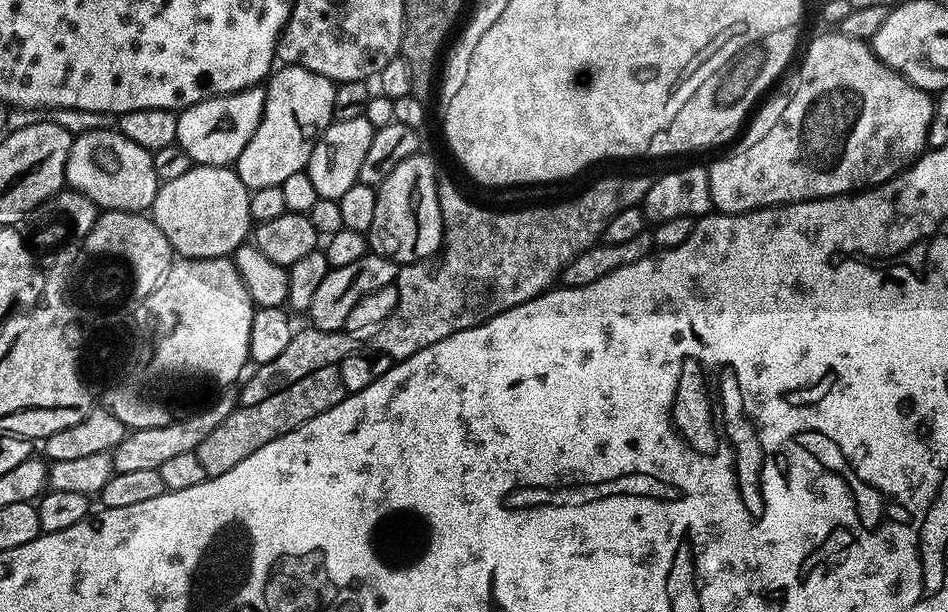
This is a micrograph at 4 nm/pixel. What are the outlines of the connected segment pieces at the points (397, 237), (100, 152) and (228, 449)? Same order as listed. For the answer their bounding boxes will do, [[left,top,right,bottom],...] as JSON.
[[366,154,444,266],[64,128,158,213],[196,365,346,477]]

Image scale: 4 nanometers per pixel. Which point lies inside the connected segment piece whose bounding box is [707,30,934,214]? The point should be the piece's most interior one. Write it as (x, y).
(849, 123)

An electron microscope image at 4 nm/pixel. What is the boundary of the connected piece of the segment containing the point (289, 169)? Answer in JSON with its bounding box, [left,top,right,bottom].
[234,64,336,190]

